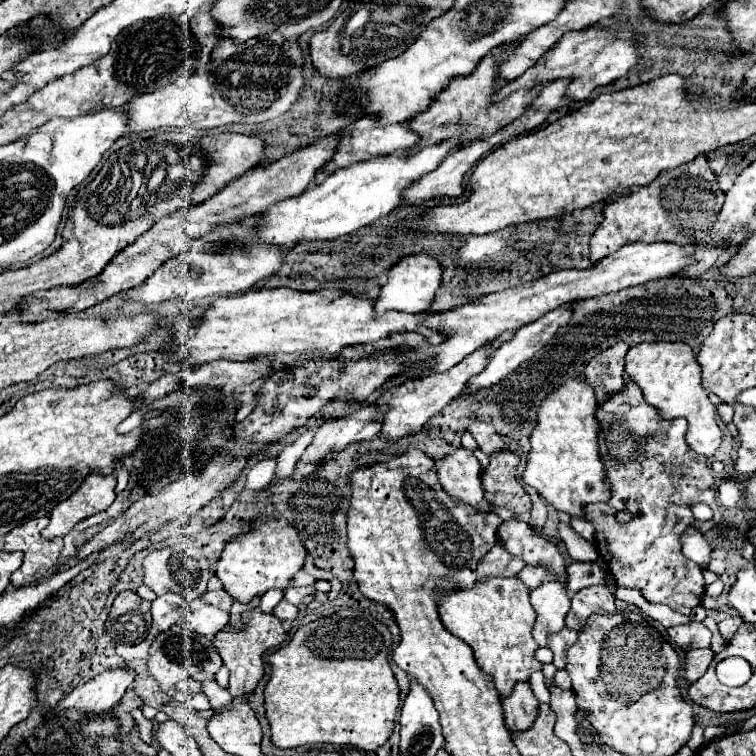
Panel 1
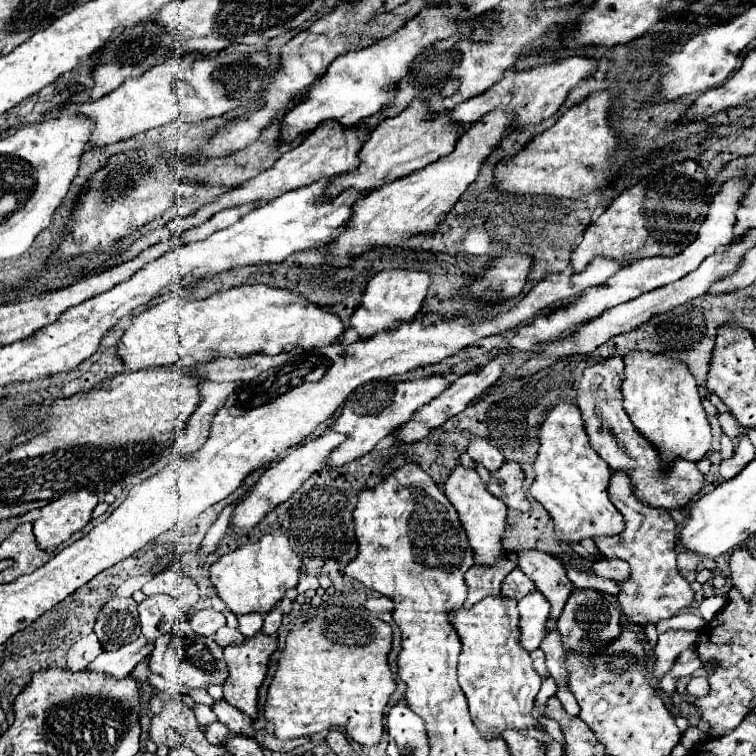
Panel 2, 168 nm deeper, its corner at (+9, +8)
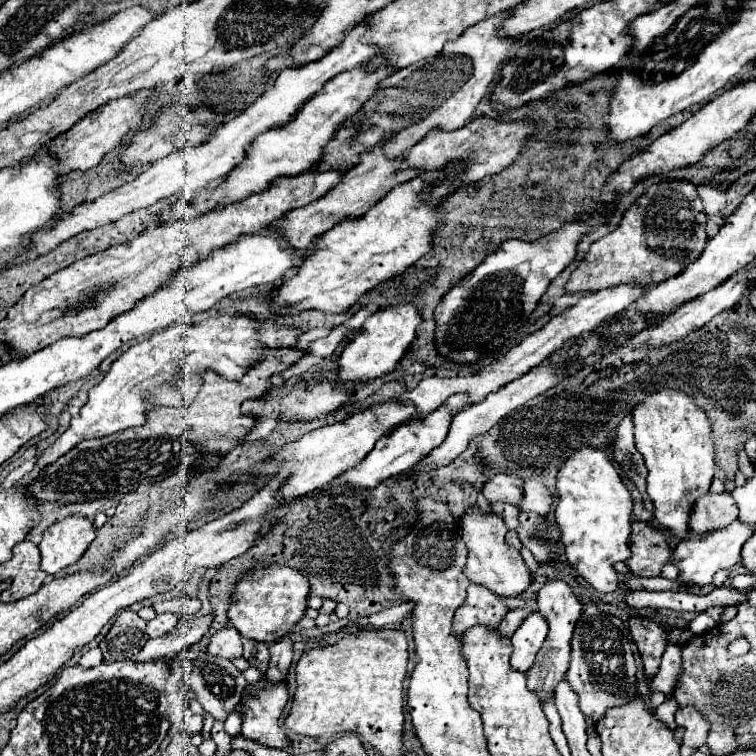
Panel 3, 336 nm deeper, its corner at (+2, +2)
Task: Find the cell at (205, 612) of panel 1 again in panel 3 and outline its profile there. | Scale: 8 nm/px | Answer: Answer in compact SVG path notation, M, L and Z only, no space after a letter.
M228 622L228 626L220 628L208 638L208 652L212 656L224 656L228 660L234 656L242 656L242 636Z

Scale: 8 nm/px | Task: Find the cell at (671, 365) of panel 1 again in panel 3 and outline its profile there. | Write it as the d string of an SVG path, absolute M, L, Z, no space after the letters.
M662 388L656 394L646 394L638 406L634 406L634 438L636 438L636 448L642 452L648 468L648 496L654 502L654 518L668 528L674 536L686 538L688 536L688 514L692 510L692 504L696 498L704 492L708 492L710 482L714 478L716 462L714 462L714 444L712 444L712 426L708 416L704 414L702 408L694 406L694 400L688 398L688 394L682 394L678 390L668 390Z

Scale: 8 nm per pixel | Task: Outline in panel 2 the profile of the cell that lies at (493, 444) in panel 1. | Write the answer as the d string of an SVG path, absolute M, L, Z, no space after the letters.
M481 438L471 440L471 446L469 446L467 452L469 452L473 462L483 464L489 472L497 472L503 466L503 462L505 462L505 458L499 452L499 448L491 446L487 440L481 440Z

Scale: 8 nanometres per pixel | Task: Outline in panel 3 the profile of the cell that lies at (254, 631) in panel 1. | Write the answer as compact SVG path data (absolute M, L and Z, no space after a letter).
M268 678L264 682L264 686L262 682L250 684L242 694L242 734L266 746L286 748L290 738L278 726L278 718L288 702L286 682L270 682Z

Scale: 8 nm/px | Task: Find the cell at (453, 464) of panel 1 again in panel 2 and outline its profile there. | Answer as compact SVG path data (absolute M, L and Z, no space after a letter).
M461 464L451 472L449 480L445 482L443 488L445 496L449 498L449 502L455 506L459 520L465 528L467 540L471 544L471 550L475 552L475 564L479 566L493 566L499 558L507 556L507 550L503 548L501 540L505 534L505 518L507 518L507 506L503 502L499 502L495 496L491 496L487 492L487 488L483 486L479 474L475 470L467 470Z

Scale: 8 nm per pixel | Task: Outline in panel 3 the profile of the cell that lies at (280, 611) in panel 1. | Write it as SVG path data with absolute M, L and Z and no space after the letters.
M286 634L286 638L272 642L268 646L270 650L270 662L268 662L268 670L266 670L266 678L272 682L280 682L286 680L286 672L288 666L292 662L292 640Z

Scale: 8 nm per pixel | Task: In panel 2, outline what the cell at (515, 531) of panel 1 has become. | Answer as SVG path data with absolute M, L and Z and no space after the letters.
M525 550L517 554L519 568L533 580L539 592L549 600L551 614L547 620L547 634L557 628L557 620L563 612L563 606L573 592L573 584L567 578L567 572L559 560L555 560L551 554L539 552L539 550Z

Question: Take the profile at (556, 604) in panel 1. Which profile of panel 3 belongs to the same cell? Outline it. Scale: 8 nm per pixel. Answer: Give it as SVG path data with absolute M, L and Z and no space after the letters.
M540 612L528 614L512 636L512 648L514 648L512 658L510 658L512 668L526 672L532 666L546 634L548 634L546 618L542 618Z

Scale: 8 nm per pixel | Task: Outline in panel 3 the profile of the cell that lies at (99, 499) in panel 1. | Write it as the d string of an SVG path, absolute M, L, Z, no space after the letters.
M70 514L68 518L54 522L46 528L40 542L40 568L48 574L56 574L58 570L74 564L94 538L96 528L88 516Z

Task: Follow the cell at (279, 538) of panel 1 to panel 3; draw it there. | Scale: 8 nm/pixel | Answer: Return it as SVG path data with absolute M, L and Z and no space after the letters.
M254 566L246 570L234 586L234 592L230 596L232 602L228 610L228 620L244 638L274 642L288 634L292 626L302 618L306 610L308 592L308 580L298 574L298 570L290 570L290 566Z

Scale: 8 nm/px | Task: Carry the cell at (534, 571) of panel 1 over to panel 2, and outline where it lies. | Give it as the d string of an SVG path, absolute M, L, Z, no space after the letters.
M513 568L503 586L501 586L501 596L503 598L513 598L513 600L521 600L525 598L527 594L531 594L535 590L535 584L531 584L531 580L519 570L519 568Z

